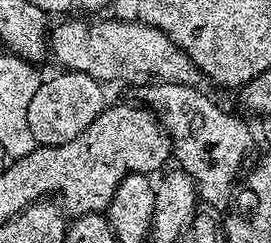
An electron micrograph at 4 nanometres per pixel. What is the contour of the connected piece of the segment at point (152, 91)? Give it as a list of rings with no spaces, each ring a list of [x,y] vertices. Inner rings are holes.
[[[148,82],[141,90],[139,99],[156,113],[157,120],[164,127],[165,134],[172,140],[172,156],[177,160],[179,171],[196,181],[198,196],[205,205],[216,206],[224,200],[224,192],[232,188],[236,175],[243,173],[244,159],[252,152],[252,132],[244,120],[239,120],[232,112],[219,108],[199,87],[190,84],[169,84],[167,82]]]

